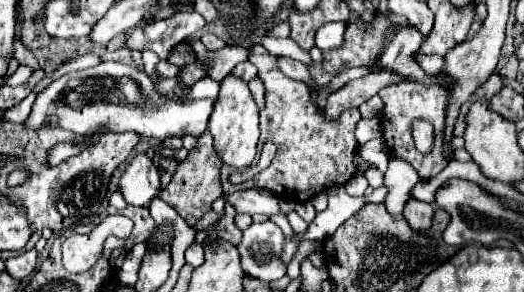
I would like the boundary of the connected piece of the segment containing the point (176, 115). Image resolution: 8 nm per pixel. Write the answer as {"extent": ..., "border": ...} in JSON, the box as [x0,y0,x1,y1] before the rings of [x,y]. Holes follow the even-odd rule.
{"extent":[23,62,213,140],"border":[[[101,62],[95,68],[87,68],[83,72],[71,72],[61,76],[59,80],[51,82],[43,92],[39,92],[29,118],[23,122],[27,130],[39,130],[39,128],[63,128],[69,130],[73,134],[87,134],[87,132],[95,132],[99,130],[99,126],[103,126],[103,130],[107,132],[125,132],[125,130],[133,130],[141,136],[149,136],[149,138],[157,138],[157,140],[165,140],[169,136],[185,136],[185,134],[193,134],[193,136],[201,136],[207,130],[209,124],[209,116],[213,112],[213,100],[203,98],[203,100],[193,100],[193,102],[181,102],[181,100],[163,100],[157,96],[155,92],[155,84],[153,80],[137,70],[131,64],[123,64],[123,62]],[[129,78],[137,84],[137,88],[141,90],[141,98],[127,98],[121,88],[119,88],[119,80]]]}

